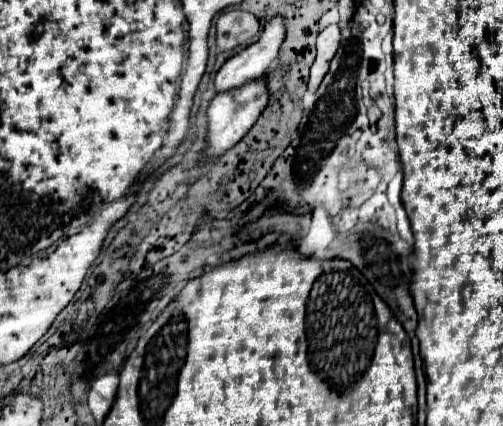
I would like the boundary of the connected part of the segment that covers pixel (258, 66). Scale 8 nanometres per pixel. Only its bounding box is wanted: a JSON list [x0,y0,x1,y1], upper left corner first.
[214,18,284,92]

